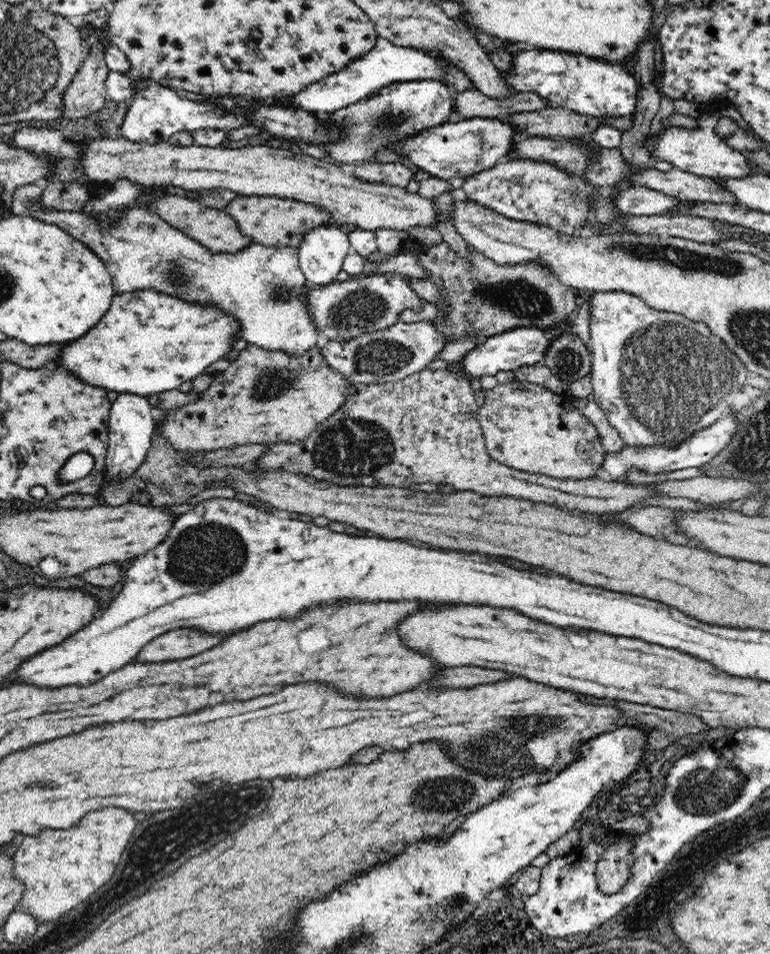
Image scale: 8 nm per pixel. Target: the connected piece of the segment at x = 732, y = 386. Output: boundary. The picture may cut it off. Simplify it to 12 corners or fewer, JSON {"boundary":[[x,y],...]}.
{"boundary":[[592,291],[591,383],[625,446],[674,448],[750,375],[710,327]]}

